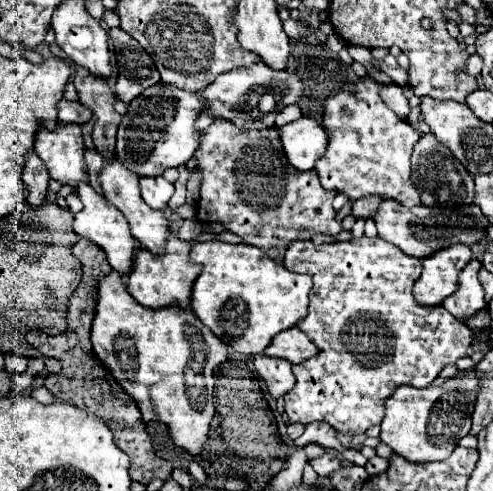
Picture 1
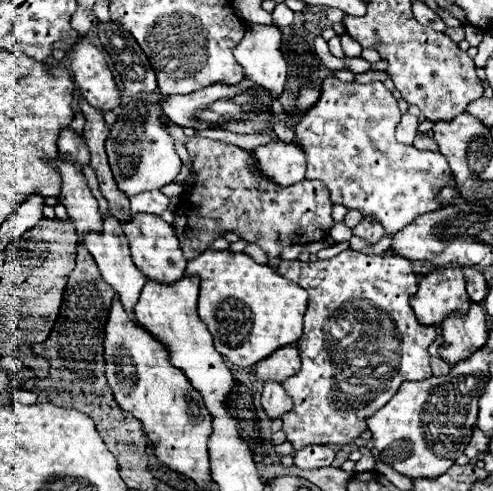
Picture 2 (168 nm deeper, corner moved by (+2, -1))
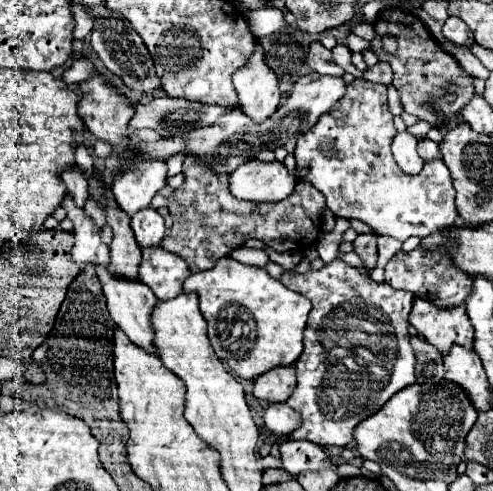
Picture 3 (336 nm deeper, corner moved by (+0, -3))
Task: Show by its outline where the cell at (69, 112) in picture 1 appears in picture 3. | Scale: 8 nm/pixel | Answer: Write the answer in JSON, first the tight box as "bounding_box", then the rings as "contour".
{"bounding_box":[62,165,88,207],"contour":[[[74,165],[74,167],[68,167],[64,173],[62,173],[62,179],[68,187],[68,193],[74,197],[76,205],[78,207],[84,207],[86,199],[88,199],[88,183],[86,183],[86,177],[84,177],[84,171]]]}

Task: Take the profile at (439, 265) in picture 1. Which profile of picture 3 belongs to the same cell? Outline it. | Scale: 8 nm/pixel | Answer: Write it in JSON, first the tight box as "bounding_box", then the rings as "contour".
{"bounding_box":[410,299,474,353],"contour":[[[416,299],[410,325],[440,353],[446,353],[452,343],[472,347],[474,329],[466,315],[466,305],[438,307],[430,299]]]}

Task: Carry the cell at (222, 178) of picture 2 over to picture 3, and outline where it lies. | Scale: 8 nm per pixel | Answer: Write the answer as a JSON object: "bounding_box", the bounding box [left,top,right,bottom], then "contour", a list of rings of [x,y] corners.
{"bounding_box":[162,155,326,271],"contour":[[[186,155],[184,185],[168,199],[168,209],[174,219],[172,231],[164,237],[162,247],[180,255],[190,271],[202,271],[212,267],[220,257],[226,257],[232,249],[242,247],[248,237],[264,241],[274,251],[304,253],[314,247],[322,233],[322,213],[326,209],[324,195],[308,181],[298,181],[290,197],[276,203],[242,201],[230,193],[230,175],[214,173],[198,155]]]}

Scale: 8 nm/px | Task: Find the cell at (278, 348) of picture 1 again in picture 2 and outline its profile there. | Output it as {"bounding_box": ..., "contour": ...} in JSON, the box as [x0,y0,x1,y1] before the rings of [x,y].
{"bounding_box":[254,345,300,383],"contour":[[[286,345],[282,349],[278,349],[276,353],[262,359],[254,367],[254,371],[262,383],[266,383],[266,381],[284,383],[288,377],[296,375],[298,369],[300,369],[300,357],[298,357],[296,345]]]}

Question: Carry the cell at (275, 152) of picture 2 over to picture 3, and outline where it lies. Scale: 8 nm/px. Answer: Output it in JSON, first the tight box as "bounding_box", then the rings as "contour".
{"bounding_box":[230,159,298,203],"contour":[[[250,159],[250,161],[242,163],[230,175],[230,191],[232,191],[234,197],[244,199],[244,201],[256,201],[256,203],[262,203],[262,201],[282,201],[282,199],[286,199],[294,191],[296,181],[298,181],[298,177],[294,173],[290,173],[286,169],[286,165],[280,163],[280,161],[264,163],[264,161],[258,161],[258,159]]]}

